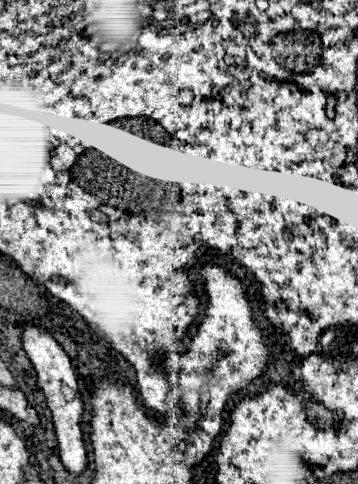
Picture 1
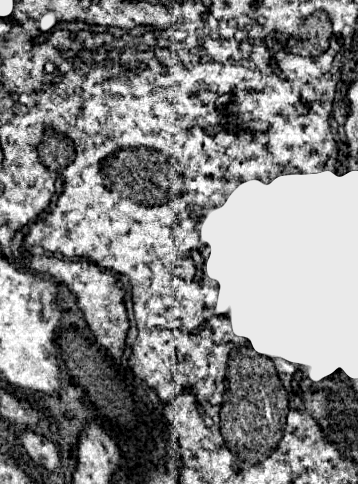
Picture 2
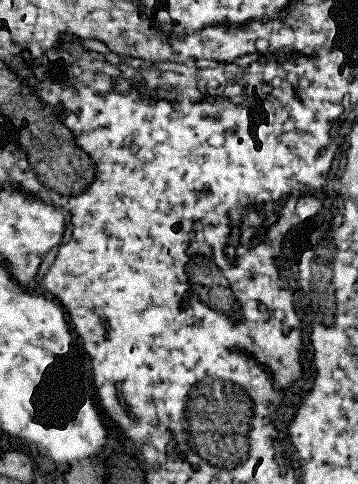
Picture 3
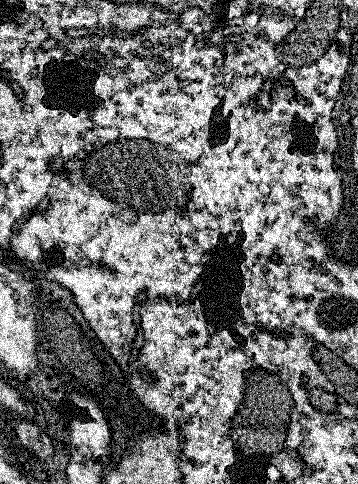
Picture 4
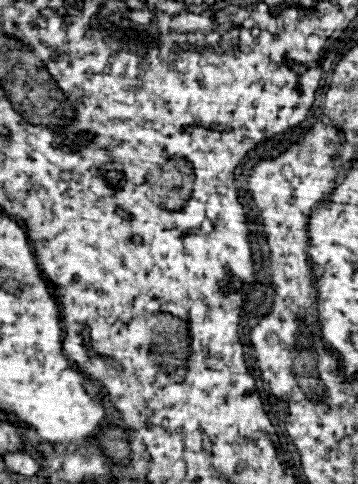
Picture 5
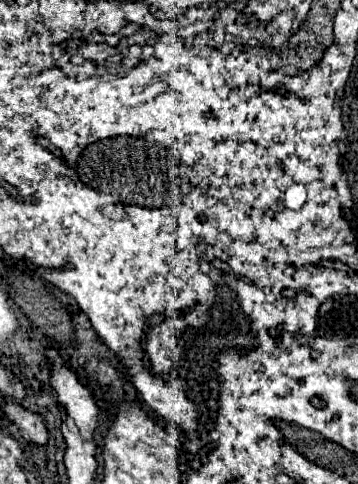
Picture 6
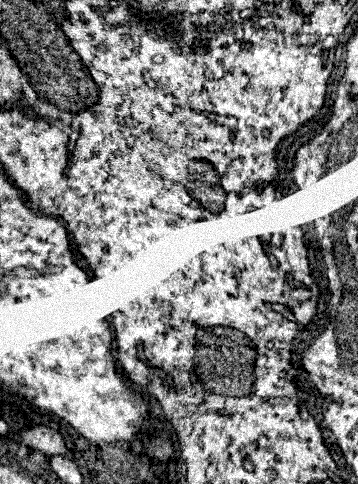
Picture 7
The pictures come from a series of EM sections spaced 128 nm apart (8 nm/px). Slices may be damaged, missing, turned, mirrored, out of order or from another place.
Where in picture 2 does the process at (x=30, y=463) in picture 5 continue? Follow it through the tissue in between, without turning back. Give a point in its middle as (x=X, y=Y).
(x=41, y=451)

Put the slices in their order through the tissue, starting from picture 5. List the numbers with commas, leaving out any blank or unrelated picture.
5, 7, 3, 2, 4, 6, 1

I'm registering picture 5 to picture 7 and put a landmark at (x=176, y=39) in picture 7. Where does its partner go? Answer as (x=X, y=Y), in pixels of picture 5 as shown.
(x=153, y=59)

